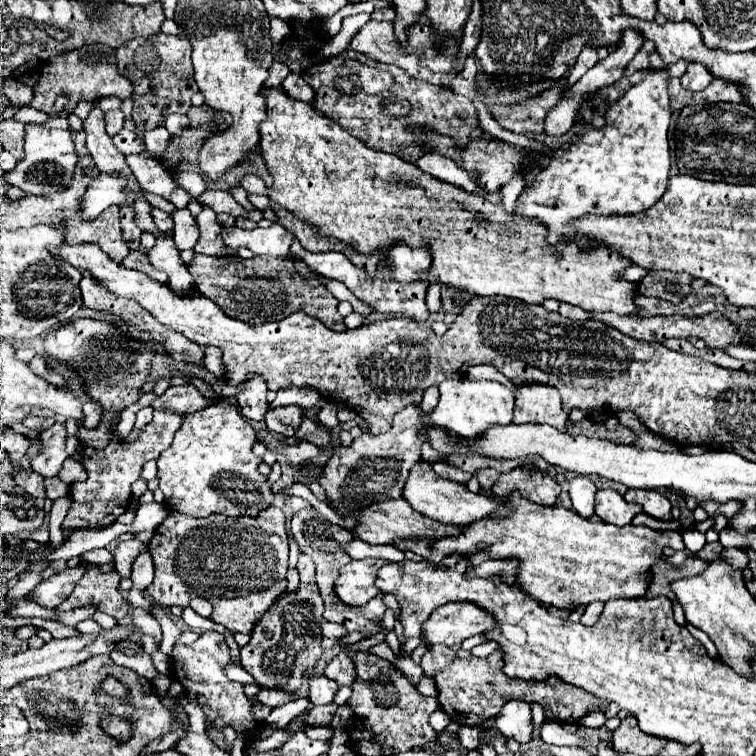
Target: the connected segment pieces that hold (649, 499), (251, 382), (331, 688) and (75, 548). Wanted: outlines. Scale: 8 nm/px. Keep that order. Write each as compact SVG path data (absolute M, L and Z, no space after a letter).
M628 489L624 493L624 499L628 503L640 503L642 511L654 519L660 521L672 521L672 513L670 513L670 501L658 493L658 491L632 491Z
M258 375L250 377L246 383L244 383L244 389L240 391L236 403L240 405L242 409L242 415L250 421L264 421L264 415L266 411L270 409L270 403L266 401L266 387L264 387L264 381L258 379Z
M310 673L310 701L314 705L332 703L336 689L338 689L338 683L332 683L332 679L320 673Z
M112 523L110 527L104 529L84 529L84 531L76 531L70 535L70 539L54 549L50 555L46 555L46 561L54 561L54 559L70 559L70 557L78 557L84 551L90 549L98 549L98 547L106 547L112 539L116 539L122 533L130 533L130 529L122 523Z

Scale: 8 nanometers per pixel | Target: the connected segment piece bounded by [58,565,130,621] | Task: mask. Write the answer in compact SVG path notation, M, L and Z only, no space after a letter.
M96 565L88 567L82 579L78 581L72 595L60 603L58 611L70 611L86 605L94 605L96 611L112 615L116 621L124 619L130 611L130 603L122 599L120 593L120 575L116 571L102 573Z

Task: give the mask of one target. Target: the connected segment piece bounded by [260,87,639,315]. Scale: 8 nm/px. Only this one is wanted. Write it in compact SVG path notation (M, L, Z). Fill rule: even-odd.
M278 87L262 89L262 95L266 97L266 113L268 113L268 117L260 125L260 153L264 155L264 163L266 163L268 171L270 171L270 175L274 177L274 187L268 189L268 195L274 201L278 201L284 209L294 213L298 219L302 219L302 221L310 223L312 227L316 227L320 235L344 241L344 243L356 247L360 253L372 253L374 249L390 247L392 243L396 243L400 239L404 239L408 245L414 245L414 247L426 245L432 251L430 277L438 279L438 281L442 281L446 285L452 285L456 289L474 293L474 295L502 295L502 297L514 297L514 299L520 299L520 301L526 301L526 303L542 303L544 299L556 299L556 301L562 301L562 303L578 305L578 307L582 307L586 311L612 311L612 313L618 313L618 315L632 315L632 313L636 313L634 297L639 295L636 283L616 279L616 273L630 265L629 260L626 257L620 257L616 251L612 251L608 247L598 247L596 251L580 251L572 243L570 245L562 245L560 243L560 247L556 247L556 251L552 251L552 247L548 247L544 243L544 227L536 227L536 223L528 223L526 219L520 219L520 215L516 215L516 213L504 215L504 209L500 205L496 205L494 211L488 213L488 215L468 213L468 211L478 211L476 205L482 203L482 195L470 195L470 193L466 193L466 191L462 191L462 189L458 189L458 187L454 187L450 183L438 181L432 175L422 173L414 163L408 163L408 161L404 161L404 159L400 159L396 155L388 155L388 153L382 153L382 151L372 151L368 145L360 143L358 139L348 135L344 129L340 129L338 123L332 123L332 119L328 119L320 111L316 111L310 103L302 103L302 101L292 99L284 89L278 89ZM452 207L468 207L468 211L448 211Z

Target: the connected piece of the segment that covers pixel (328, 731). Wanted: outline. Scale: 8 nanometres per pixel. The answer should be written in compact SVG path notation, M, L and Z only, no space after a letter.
M307 726L305 729L306 735L311 740L330 740L332 738L333 733L332 728L324 728L324 727L313 727L313 726Z

